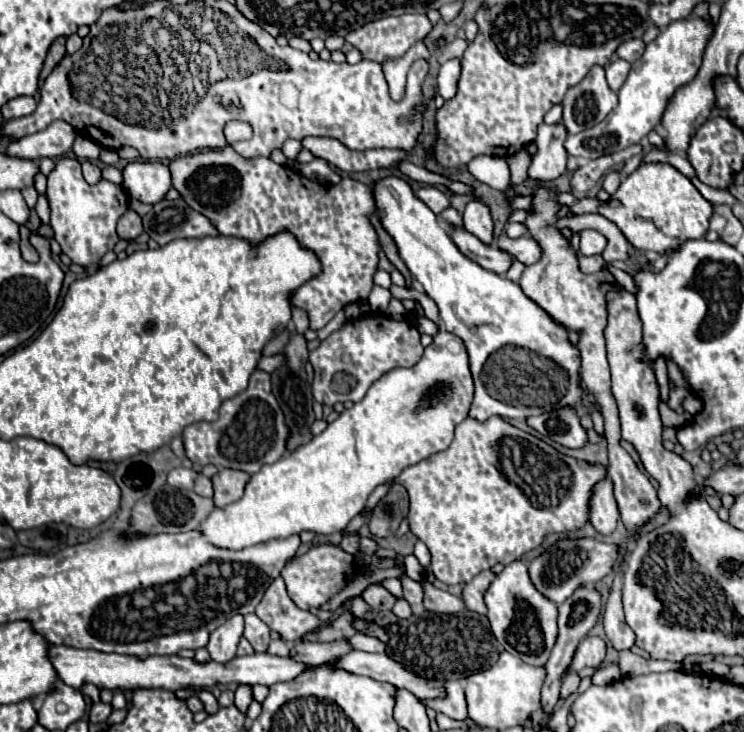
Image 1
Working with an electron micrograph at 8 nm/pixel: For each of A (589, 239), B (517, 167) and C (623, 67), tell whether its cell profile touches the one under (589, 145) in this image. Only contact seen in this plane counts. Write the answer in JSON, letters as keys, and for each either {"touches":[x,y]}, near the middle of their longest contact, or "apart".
{"A":"apart","B":"apart","C":{"touches":[625,78]}}

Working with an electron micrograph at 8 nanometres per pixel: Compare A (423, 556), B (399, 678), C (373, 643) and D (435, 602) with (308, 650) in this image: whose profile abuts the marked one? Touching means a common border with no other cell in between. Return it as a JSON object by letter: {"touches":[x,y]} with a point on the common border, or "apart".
{"A":"apart","B":{"touches":[338,657]},"C":{"touches":[351,644]},"D":"apart"}

